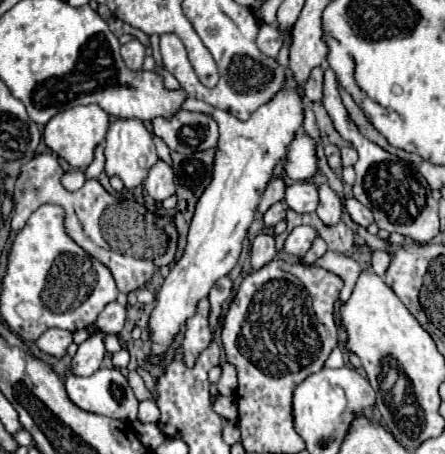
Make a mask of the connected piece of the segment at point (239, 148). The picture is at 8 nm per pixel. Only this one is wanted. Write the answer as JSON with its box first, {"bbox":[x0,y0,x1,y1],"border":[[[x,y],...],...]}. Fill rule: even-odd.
{"bbox":[151,91,303,361],"border":[[[295,91],[277,93],[247,121],[239,121],[231,114],[193,97],[187,97],[182,109],[212,116],[219,127],[219,147],[215,155],[213,179],[197,203],[183,257],[165,277],[165,283],[161,285],[155,301],[155,309],[151,313],[151,361],[159,361],[175,333],[195,313],[199,299],[207,297],[215,281],[231,273],[235,267],[243,237],[255,219],[259,197],[265,191],[275,165],[285,157],[287,145],[293,141],[297,129],[303,123],[301,97]]]}

